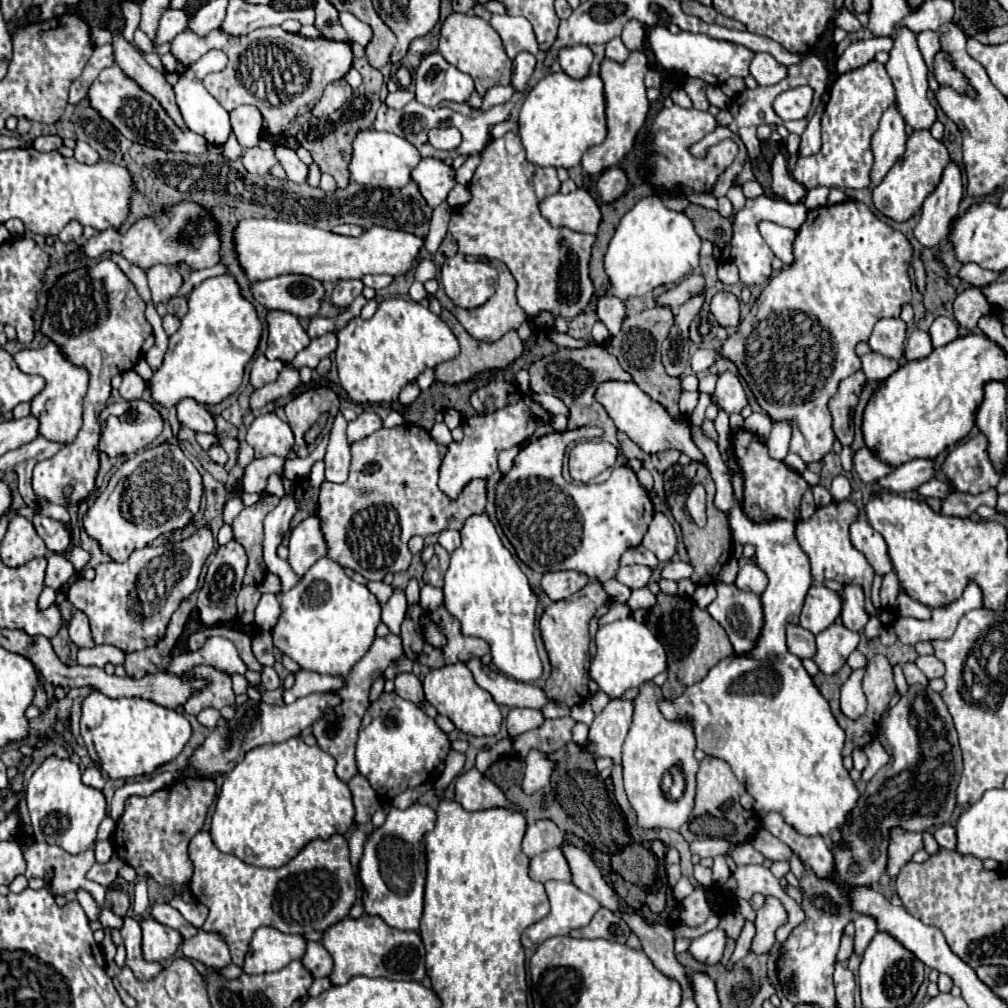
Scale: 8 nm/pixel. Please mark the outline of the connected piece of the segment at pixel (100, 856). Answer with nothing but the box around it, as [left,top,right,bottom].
[95,840,113,864]

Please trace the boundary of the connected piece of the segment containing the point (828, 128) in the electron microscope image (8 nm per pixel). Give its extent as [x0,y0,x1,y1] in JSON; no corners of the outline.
[795,62,895,190]

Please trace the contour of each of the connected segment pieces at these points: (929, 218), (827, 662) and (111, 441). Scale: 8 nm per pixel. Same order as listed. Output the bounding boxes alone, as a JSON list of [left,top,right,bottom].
[[915,162,963,248],[813,622,859,674],[99,400,163,458]]

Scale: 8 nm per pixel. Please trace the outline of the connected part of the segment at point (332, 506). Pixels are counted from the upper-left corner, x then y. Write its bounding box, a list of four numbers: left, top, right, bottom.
[319,424,487,580]

